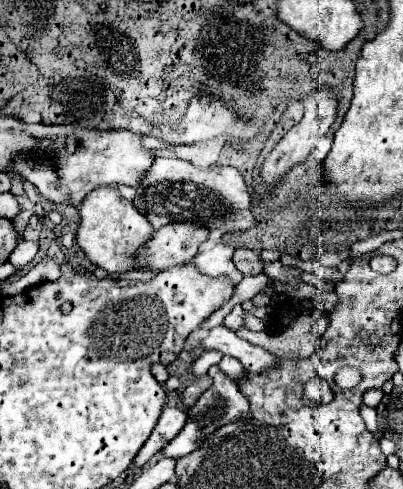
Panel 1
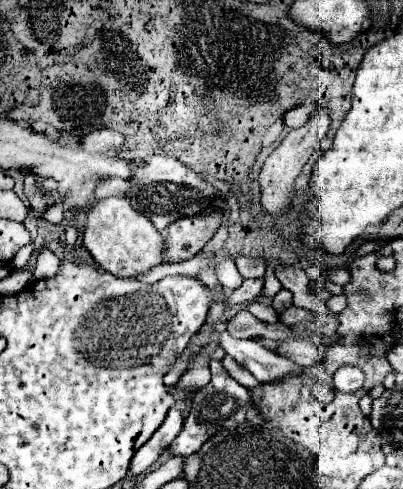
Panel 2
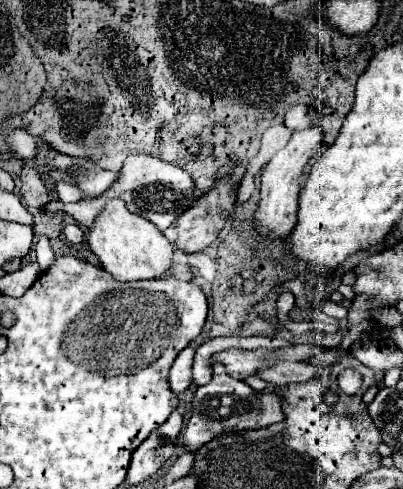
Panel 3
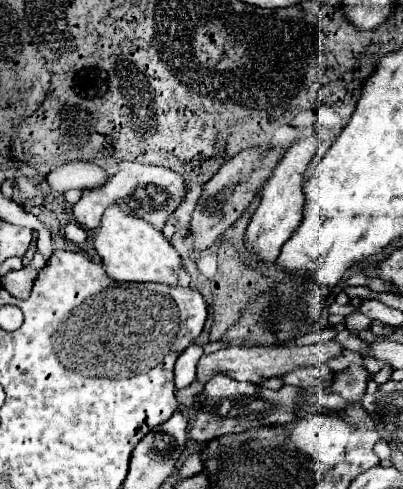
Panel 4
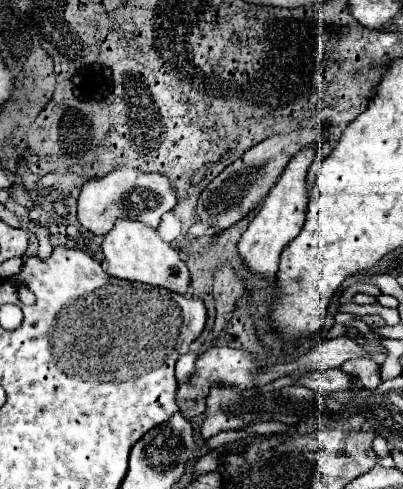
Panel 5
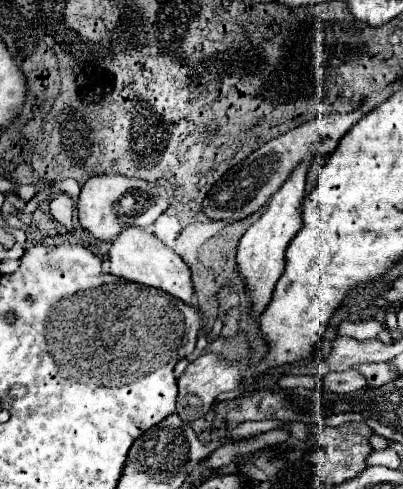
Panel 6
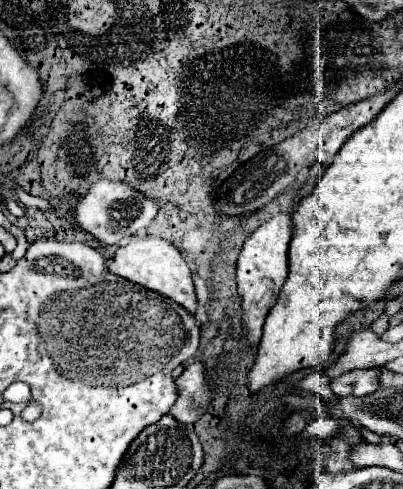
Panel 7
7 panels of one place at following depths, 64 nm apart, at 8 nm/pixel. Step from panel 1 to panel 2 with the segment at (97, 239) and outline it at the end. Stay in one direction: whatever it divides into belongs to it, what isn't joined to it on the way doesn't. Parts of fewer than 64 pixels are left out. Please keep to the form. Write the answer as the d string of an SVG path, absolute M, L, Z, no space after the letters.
M108 196L104 200L96 200L86 218L86 230L82 238L84 246L92 258L116 278L136 278L164 262L162 234L146 216L136 212L126 198Z

